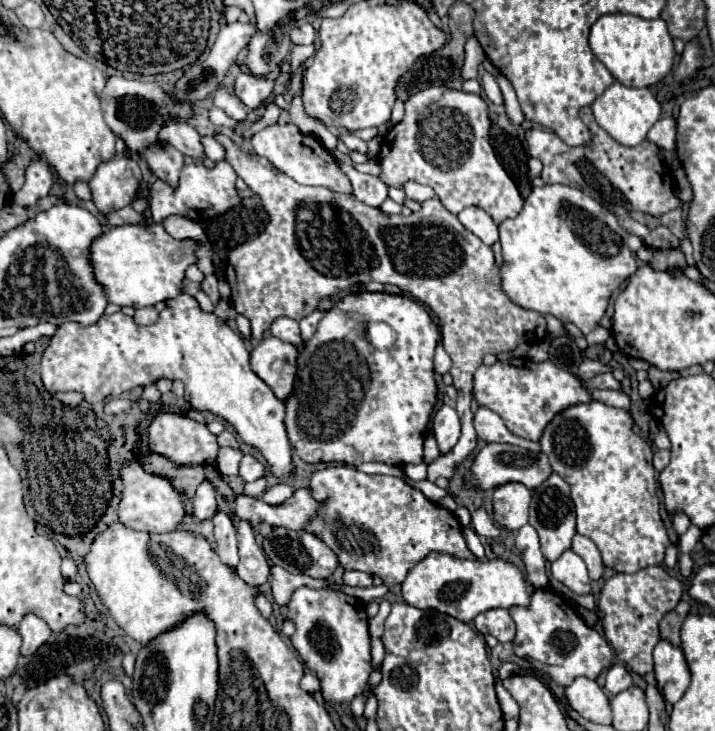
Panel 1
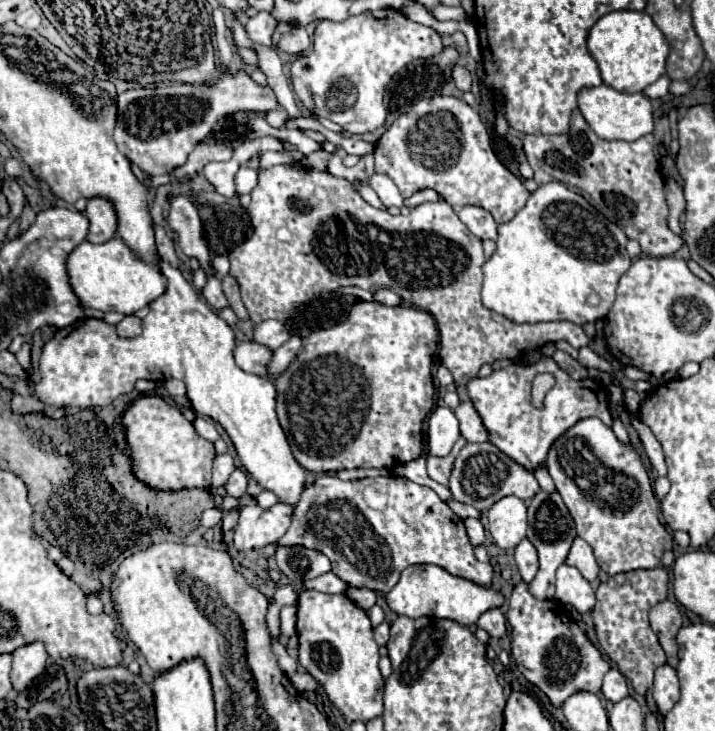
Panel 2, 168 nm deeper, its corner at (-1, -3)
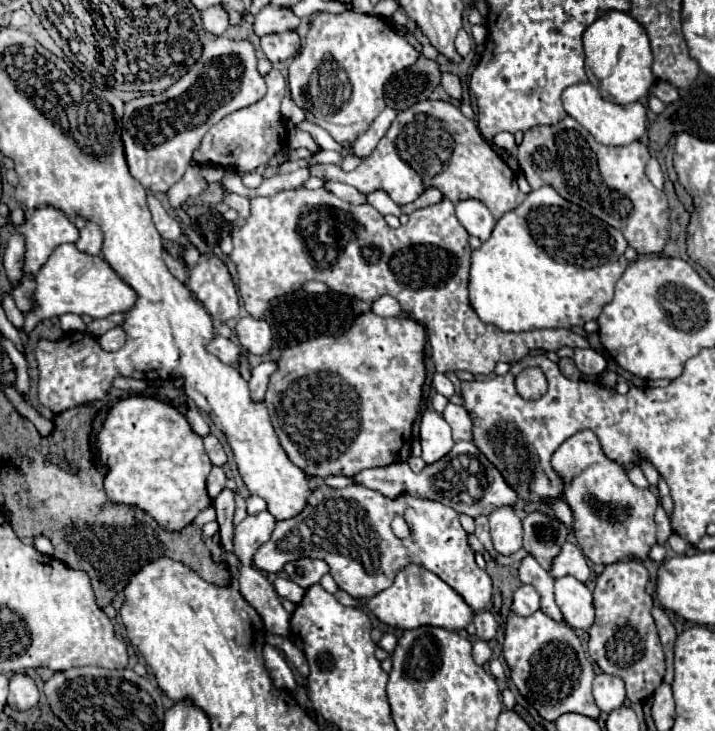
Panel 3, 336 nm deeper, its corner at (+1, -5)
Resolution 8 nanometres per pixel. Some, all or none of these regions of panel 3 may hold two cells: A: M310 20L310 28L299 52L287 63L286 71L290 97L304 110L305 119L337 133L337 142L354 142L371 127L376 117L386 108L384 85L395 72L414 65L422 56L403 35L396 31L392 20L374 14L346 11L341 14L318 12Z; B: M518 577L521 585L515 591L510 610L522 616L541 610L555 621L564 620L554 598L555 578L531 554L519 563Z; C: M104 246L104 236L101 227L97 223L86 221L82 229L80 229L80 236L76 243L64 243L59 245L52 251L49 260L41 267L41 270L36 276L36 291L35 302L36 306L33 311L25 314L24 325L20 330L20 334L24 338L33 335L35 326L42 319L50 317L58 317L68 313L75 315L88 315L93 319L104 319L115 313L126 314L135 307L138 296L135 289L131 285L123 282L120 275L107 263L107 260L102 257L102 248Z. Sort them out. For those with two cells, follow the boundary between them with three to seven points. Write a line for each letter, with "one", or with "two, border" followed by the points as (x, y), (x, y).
A: one
B: two, border (521, 584), (530, 584), (535, 589), (539, 595), (540, 609)
C: two, border (74, 243), (80, 250), (90, 254), (101, 254)

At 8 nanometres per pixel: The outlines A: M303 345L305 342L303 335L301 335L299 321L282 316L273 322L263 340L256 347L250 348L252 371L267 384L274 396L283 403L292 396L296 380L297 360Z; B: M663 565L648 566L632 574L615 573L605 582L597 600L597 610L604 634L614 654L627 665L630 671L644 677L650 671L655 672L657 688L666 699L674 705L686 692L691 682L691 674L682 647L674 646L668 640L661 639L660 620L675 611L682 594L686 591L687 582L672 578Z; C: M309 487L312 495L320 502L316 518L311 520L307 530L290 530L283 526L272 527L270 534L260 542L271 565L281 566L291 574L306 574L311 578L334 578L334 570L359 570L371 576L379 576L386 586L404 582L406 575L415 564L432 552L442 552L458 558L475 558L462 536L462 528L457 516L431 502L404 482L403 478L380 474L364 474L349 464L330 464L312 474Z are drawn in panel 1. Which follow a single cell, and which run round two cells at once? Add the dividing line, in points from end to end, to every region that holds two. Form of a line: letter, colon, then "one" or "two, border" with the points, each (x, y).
A: two, border (268, 334), (279, 337), (283, 341), (288, 341), (300, 348)
B: two, border (660, 638), (651, 650), (653, 670)
C: two, border (307, 528), (335, 554), (340, 567)

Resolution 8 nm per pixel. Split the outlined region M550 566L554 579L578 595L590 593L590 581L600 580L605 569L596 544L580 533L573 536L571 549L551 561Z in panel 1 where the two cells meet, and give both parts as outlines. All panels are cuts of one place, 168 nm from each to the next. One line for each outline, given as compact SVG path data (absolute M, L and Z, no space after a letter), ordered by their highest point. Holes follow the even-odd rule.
M576 533L573 536L571 550L580 555L580 558L583 558L591 580L597 581L602 578L605 569L604 563L602 563L602 556L598 547L590 538Z
M571 549L564 551L558 559L551 561L550 566L554 579L570 588L575 594L584 595L591 592L591 578L586 563L576 552Z

